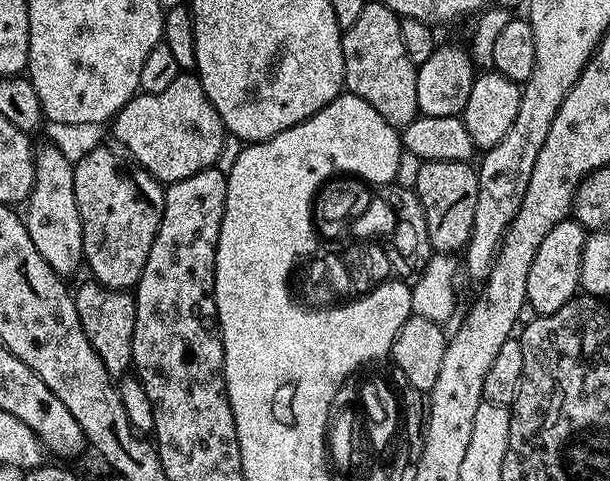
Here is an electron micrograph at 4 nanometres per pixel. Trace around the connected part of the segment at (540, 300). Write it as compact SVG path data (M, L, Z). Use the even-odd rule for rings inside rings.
M572 219L555 223L551 231L543 238L539 251L535 251L535 260L531 262L531 271L527 271L527 302L537 314L554 313L570 299L578 296L581 284L581 260L587 231Z

